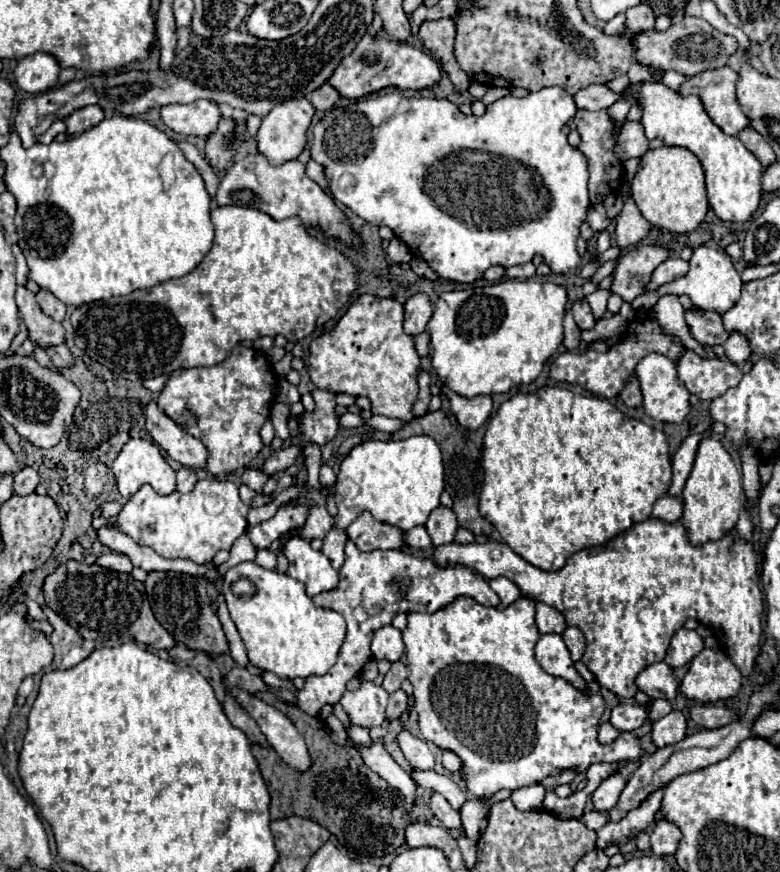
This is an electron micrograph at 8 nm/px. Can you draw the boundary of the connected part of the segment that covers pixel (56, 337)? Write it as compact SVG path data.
M26 286L16 288L16 304L20 310L20 316L24 324L28 326L30 338L38 342L42 348L64 344L64 328L60 322L54 322L50 316L46 316L40 306L36 304L34 294Z

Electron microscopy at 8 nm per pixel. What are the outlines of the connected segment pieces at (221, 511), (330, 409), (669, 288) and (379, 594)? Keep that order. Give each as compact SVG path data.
M200 480L188 494L172 492L160 496L150 484L144 484L116 516L118 528L140 546L150 546L164 558L184 558L194 564L212 562L218 550L230 550L234 540L246 530L248 506L238 496L238 486L230 480Z
M314 388L312 398L316 402L316 410L312 414L304 412L300 420L300 438L302 438L302 448L308 442L316 442L318 446L324 446L328 440L336 436L338 430L338 414L334 412L336 402L334 394Z
M698 246L694 248L694 254L690 258L690 270L684 278L674 280L670 284L664 284L664 288L658 288L656 292L648 292L648 294L640 294L632 300L632 308L634 310L650 310L660 296L664 294L686 294L696 308L700 310L710 310L710 312L718 312L724 314L726 310L730 310L738 298L740 298L740 288L742 288L742 280L738 276L738 270L734 268L730 256L720 250L720 248L710 248L710 246Z
M348 538L346 560L340 568L338 586L320 592L312 598L316 606L336 610L344 616L346 636L338 650L336 664L324 676L308 676L304 680L304 688L298 692L298 706L306 714L316 716L322 706L336 704L344 696L348 680L360 676L362 666L372 658L370 642L374 632L390 624L398 612L436 612L458 596L470 596L482 606L500 604L500 598L488 586L488 580L466 566L460 564L438 566L432 558L420 558L400 550L360 552L356 544Z

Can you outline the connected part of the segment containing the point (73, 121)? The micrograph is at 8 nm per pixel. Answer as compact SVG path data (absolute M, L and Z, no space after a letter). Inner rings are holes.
M88 106L88 108L80 108L76 112L72 112L66 120L66 132L68 134L80 134L84 130L94 128L98 122L104 120L104 112L100 106Z

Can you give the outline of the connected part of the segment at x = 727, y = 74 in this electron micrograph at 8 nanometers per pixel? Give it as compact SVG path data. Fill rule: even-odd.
M730 66L704 70L682 82L678 94L698 96L712 122L726 134L736 136L740 128L748 126L748 118L740 112L740 104L736 104L736 76L738 72Z

